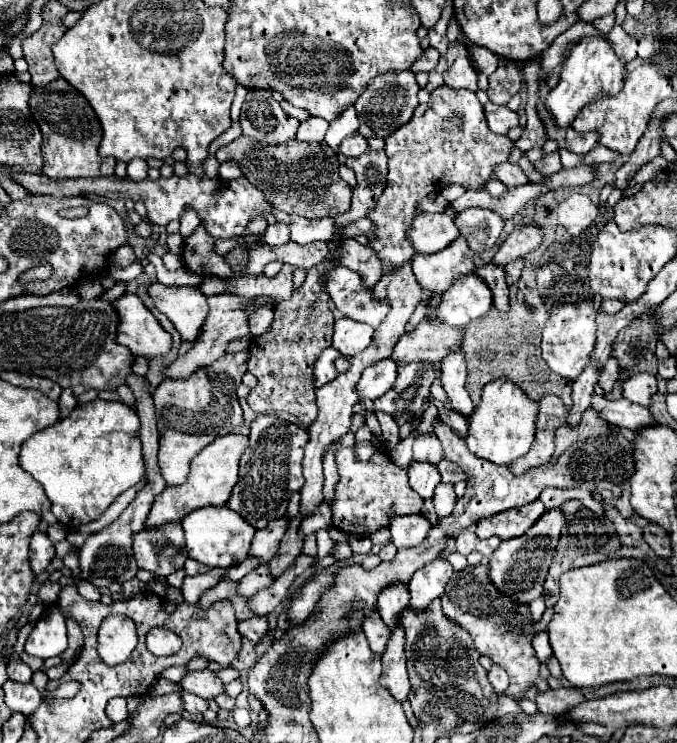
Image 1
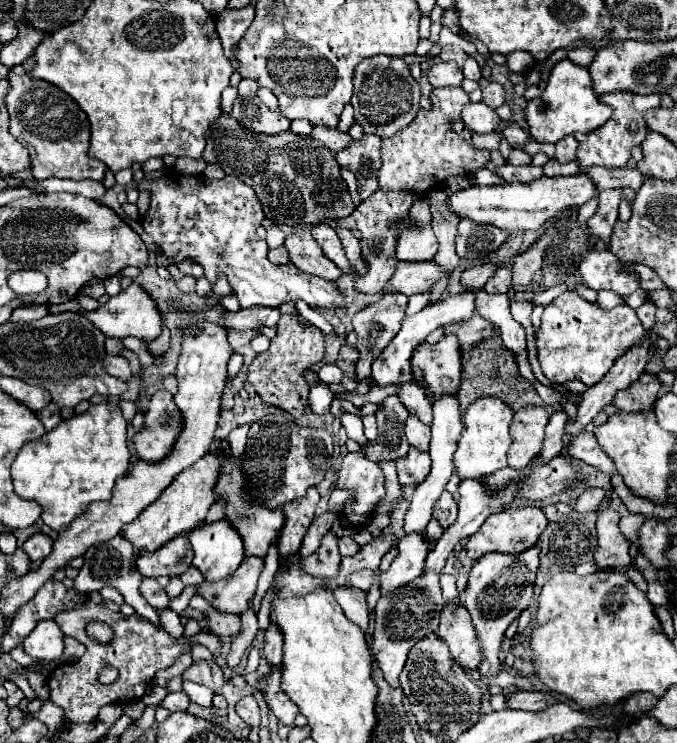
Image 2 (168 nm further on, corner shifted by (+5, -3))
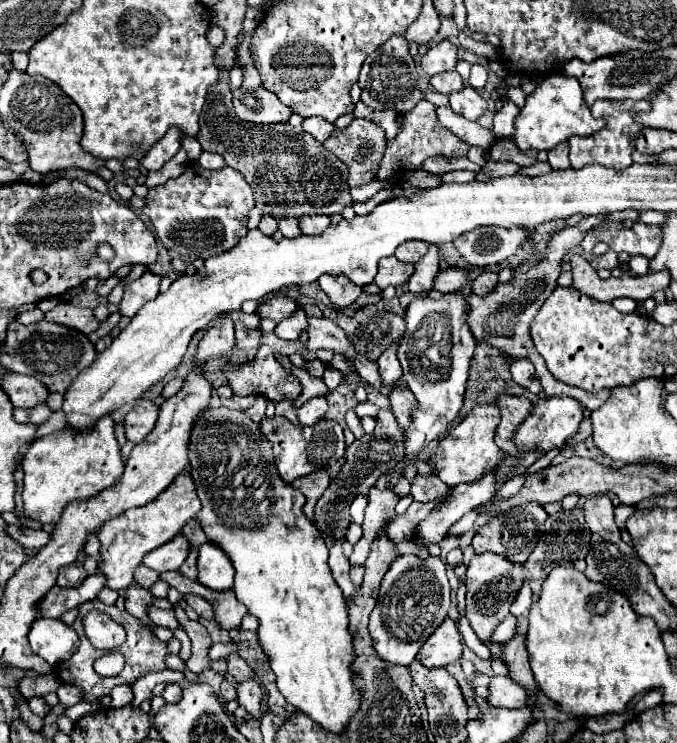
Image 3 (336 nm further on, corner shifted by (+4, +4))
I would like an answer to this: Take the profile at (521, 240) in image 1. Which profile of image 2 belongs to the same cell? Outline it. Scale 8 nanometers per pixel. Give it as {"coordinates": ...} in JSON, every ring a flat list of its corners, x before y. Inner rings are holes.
{"coordinates":[[480,264,480,266,470,266,460,274,460,284,466,290,478,290,486,284,486,280,494,274,498,266,496,264]]}

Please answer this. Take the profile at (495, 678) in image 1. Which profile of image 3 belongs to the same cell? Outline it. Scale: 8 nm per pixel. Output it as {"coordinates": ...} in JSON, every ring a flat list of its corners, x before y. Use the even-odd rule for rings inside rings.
{"coordinates":[[495,553,475,555,467,567,467,619,479,641,491,641,497,625,509,615,509,609,525,583,525,565,515,565]]}

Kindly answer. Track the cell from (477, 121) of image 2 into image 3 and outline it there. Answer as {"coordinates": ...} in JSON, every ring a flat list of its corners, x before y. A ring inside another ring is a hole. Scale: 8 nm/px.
{"coordinates":[[465,87,463,91,449,95,449,107,469,121,477,121,487,111,487,99,473,87]]}

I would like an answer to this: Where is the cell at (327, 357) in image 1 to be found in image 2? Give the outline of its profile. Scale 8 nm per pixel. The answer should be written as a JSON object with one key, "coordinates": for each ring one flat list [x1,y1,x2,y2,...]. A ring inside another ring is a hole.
{"coordinates":[[318,382,314,388,310,388,308,406,314,414,328,414,332,400,334,400,334,392,328,388,328,384]]}

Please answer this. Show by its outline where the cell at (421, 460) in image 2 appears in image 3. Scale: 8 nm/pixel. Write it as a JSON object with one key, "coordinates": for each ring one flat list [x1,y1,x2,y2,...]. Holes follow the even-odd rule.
{"coordinates":[[459,293,445,295,439,301,429,297,413,299,405,311,405,335,399,345,399,361,403,365,403,381,419,401,419,409,413,411,413,423,405,431,407,455,423,455,431,443,445,437,453,425,459,409,463,407,465,381,469,361,475,349,475,337,471,337,467,325,467,303]]}

